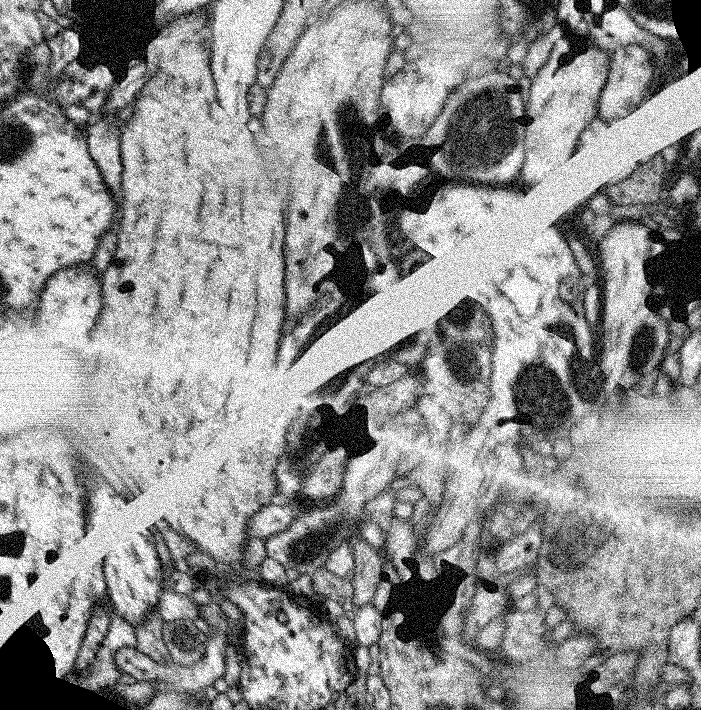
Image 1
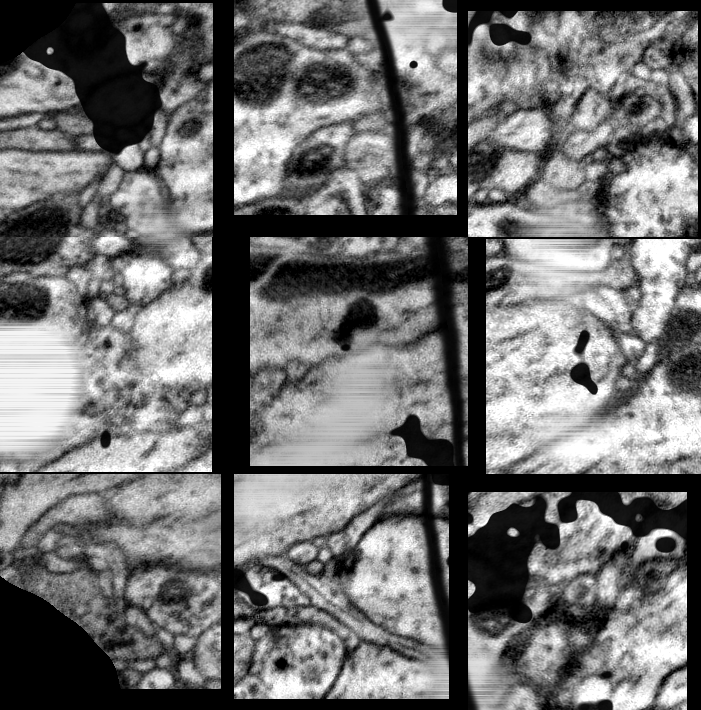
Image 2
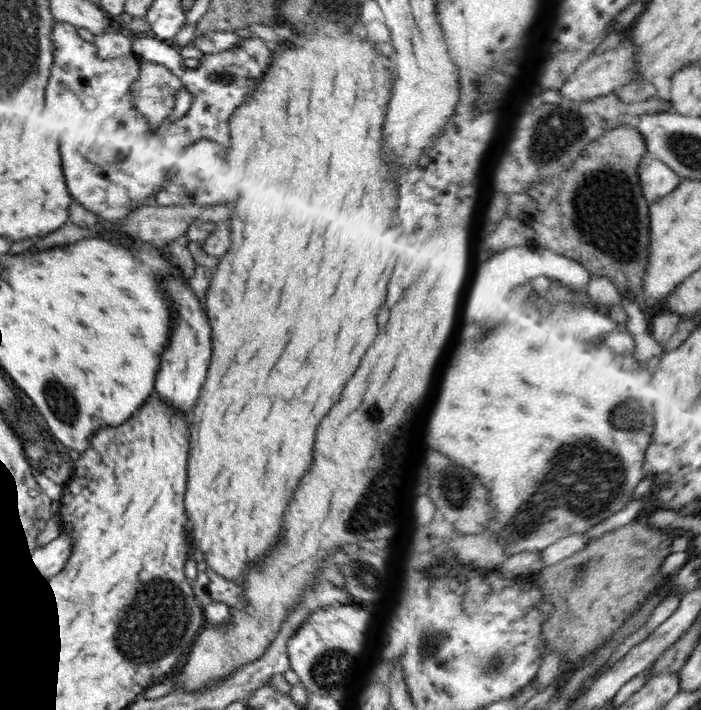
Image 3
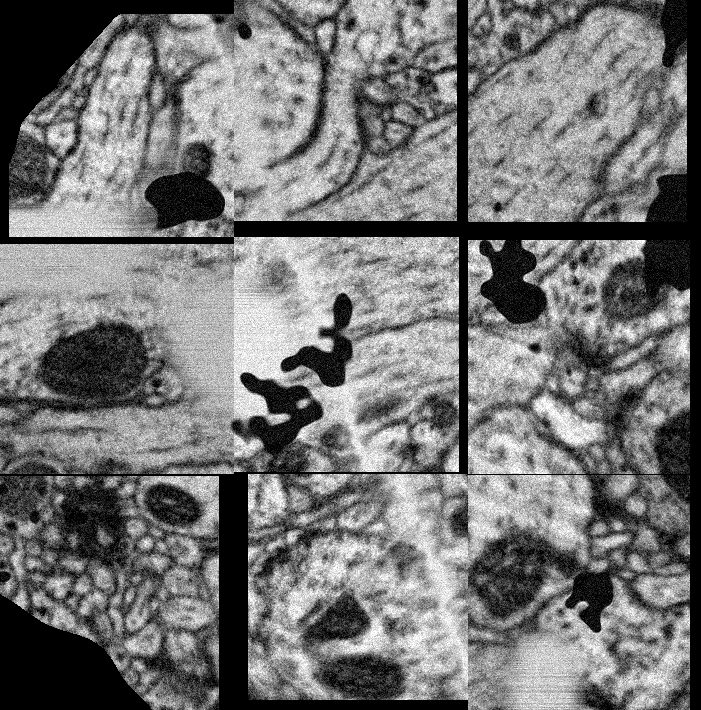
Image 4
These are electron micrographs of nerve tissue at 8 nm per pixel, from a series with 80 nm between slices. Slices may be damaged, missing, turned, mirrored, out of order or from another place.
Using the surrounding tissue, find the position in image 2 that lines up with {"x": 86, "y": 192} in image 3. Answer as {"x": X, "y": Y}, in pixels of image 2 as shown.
{"x": 337, "y": 652}

